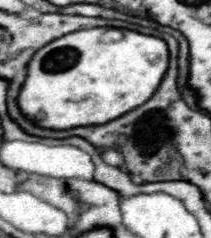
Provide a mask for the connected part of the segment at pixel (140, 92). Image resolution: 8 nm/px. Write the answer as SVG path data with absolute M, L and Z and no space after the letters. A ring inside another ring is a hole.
M117 28L77 30L35 52L19 94L19 108L35 124L53 130L105 124L145 104L167 68L169 48L163 38Z

